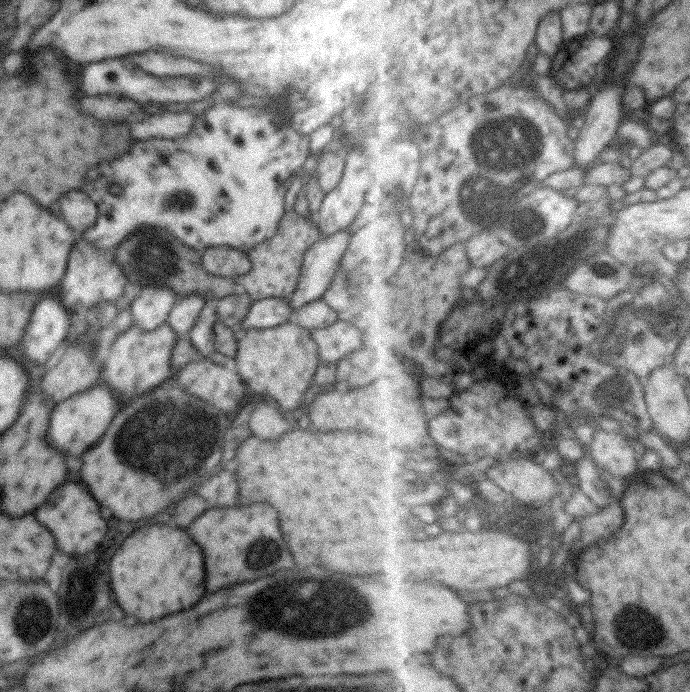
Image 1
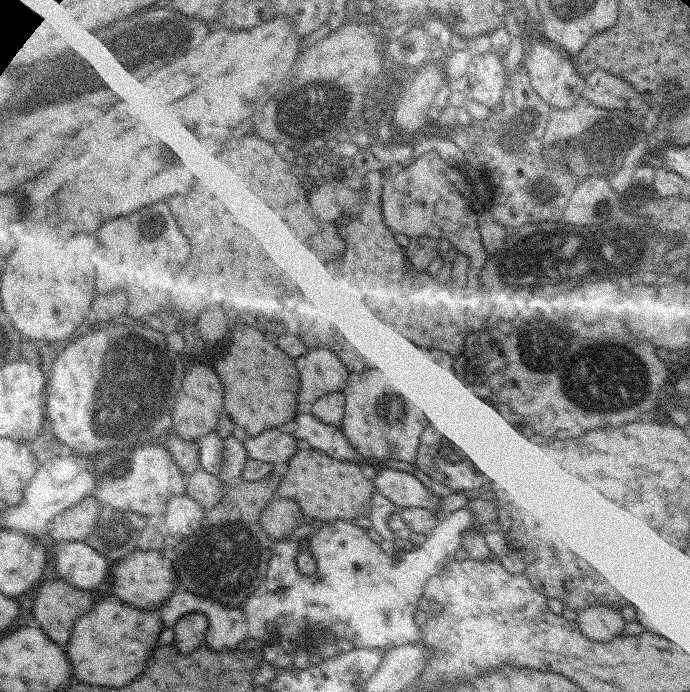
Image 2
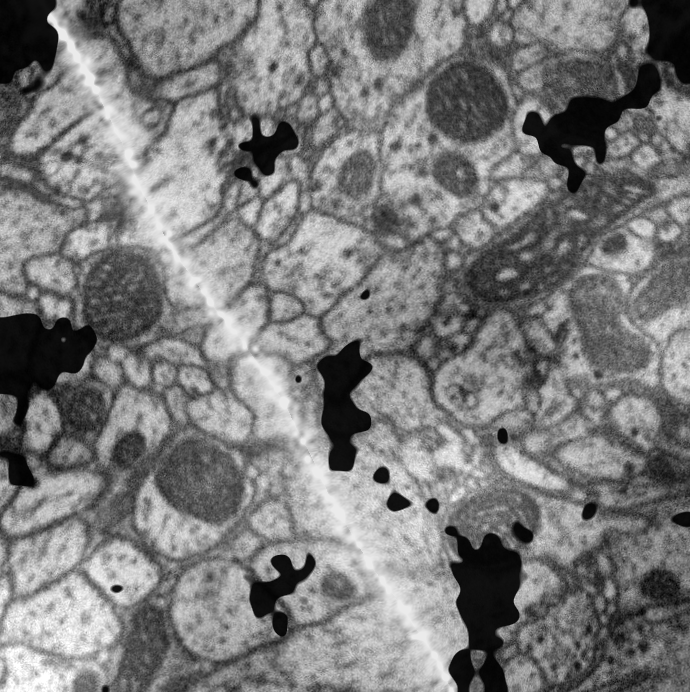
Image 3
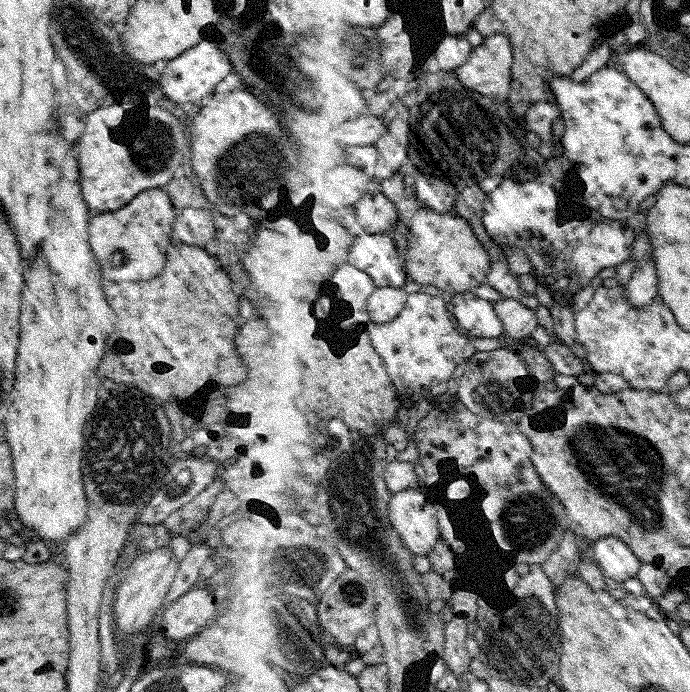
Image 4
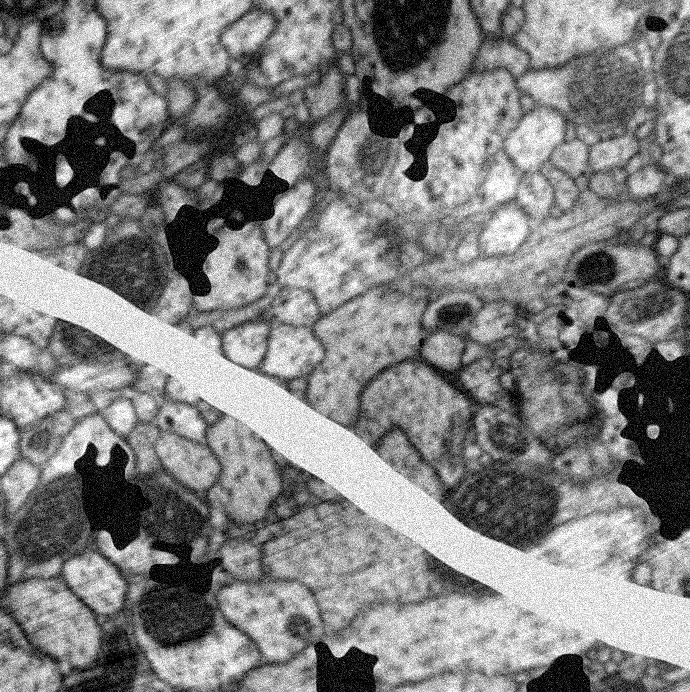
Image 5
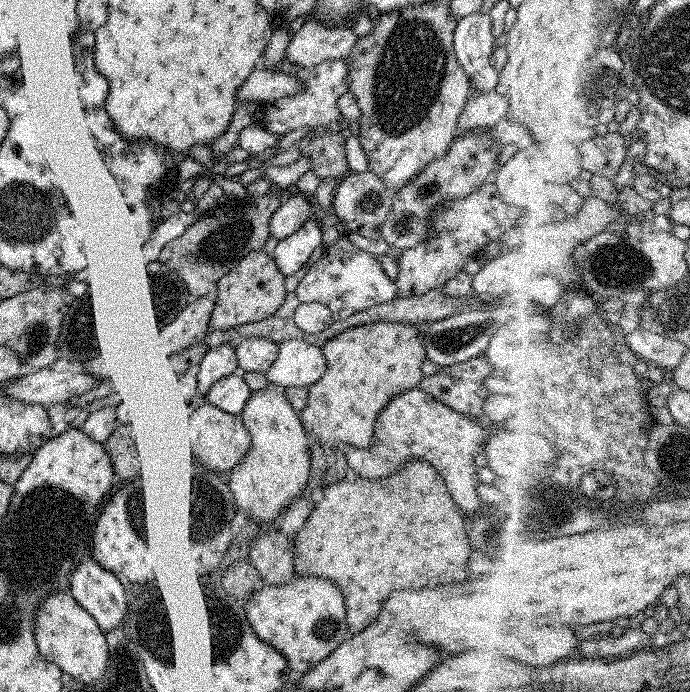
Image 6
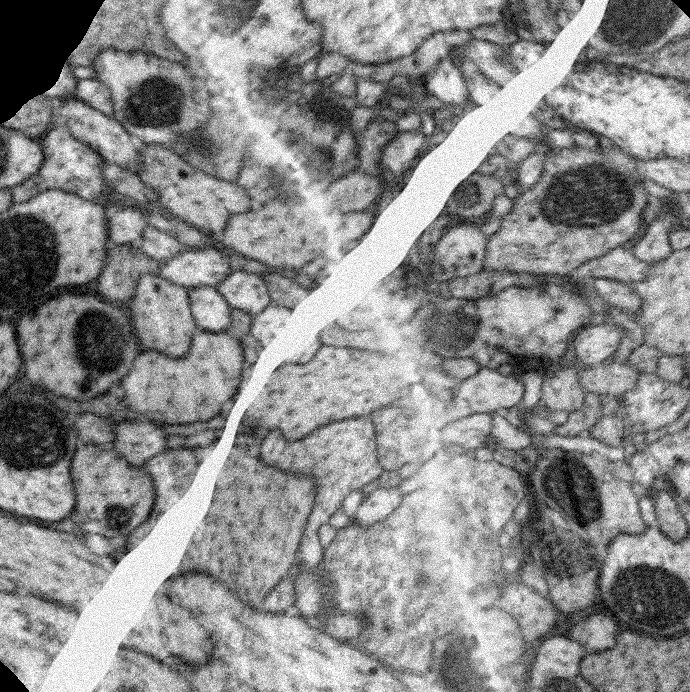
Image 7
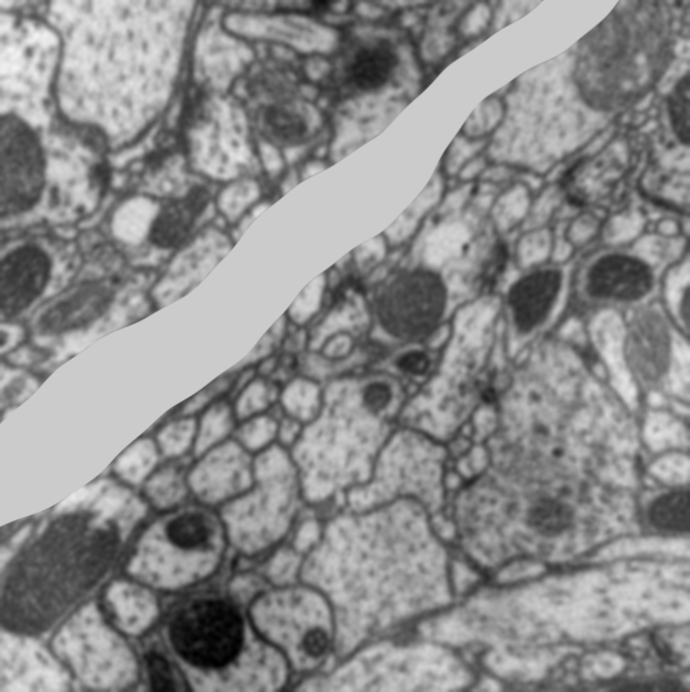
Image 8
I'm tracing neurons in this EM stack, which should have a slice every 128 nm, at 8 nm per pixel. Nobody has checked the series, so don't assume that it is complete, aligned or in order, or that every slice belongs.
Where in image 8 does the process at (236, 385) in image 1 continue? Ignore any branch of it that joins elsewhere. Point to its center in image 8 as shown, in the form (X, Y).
(223, 472)

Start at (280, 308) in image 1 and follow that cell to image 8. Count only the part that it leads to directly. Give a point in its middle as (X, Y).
(217, 421)

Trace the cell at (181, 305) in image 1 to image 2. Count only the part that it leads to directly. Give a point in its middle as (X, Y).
(207, 490)

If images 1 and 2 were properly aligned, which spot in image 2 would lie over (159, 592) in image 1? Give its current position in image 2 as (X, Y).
(42, 269)

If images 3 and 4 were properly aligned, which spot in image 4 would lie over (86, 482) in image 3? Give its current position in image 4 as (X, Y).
(306, 60)

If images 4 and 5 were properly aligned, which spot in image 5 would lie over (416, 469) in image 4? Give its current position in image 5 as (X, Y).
(463, 219)

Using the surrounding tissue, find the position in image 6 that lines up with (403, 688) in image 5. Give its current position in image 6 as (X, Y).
(434, 667)

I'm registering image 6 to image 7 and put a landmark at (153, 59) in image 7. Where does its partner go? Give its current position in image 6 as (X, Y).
(8, 305)

